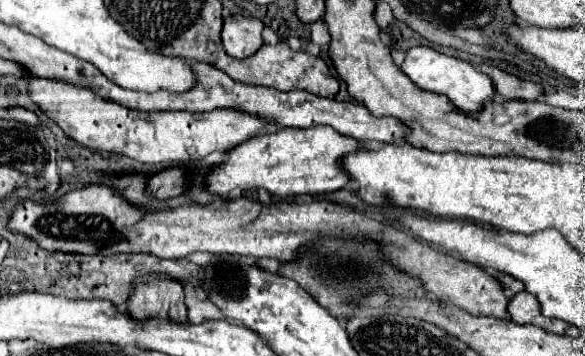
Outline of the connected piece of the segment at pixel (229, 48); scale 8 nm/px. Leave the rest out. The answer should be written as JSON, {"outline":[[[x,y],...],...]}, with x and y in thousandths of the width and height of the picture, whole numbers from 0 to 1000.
{"outline":[[[388,45],[381,56],[381,84],[378,84],[385,146],[398,163],[429,157],[450,124],[446,84],[450,84],[450,62],[439,51]]]}

